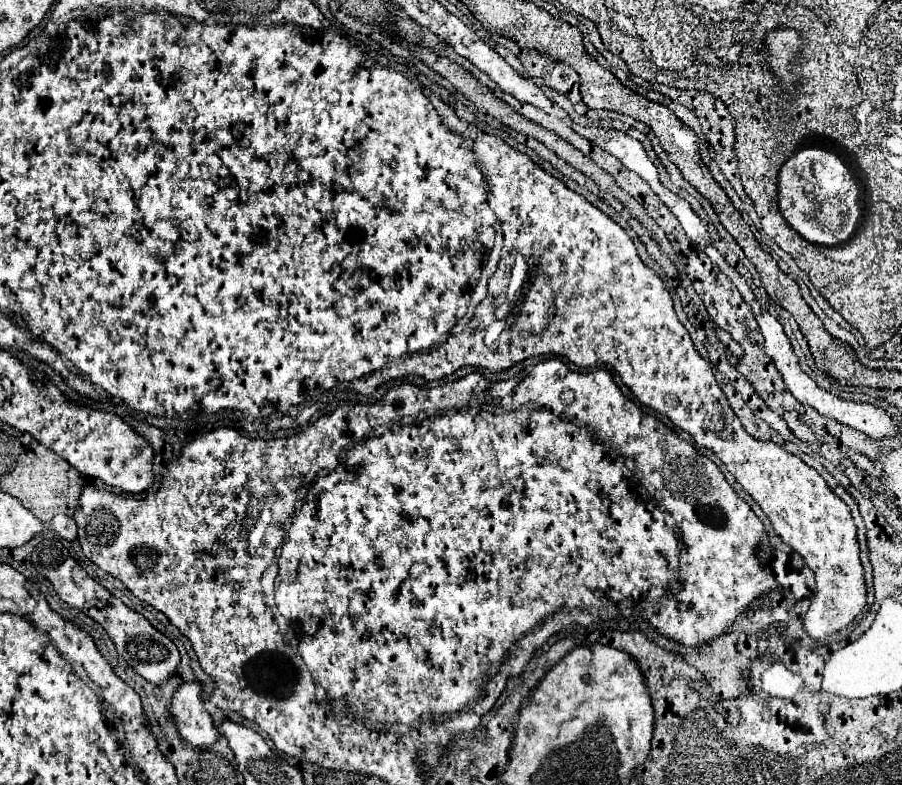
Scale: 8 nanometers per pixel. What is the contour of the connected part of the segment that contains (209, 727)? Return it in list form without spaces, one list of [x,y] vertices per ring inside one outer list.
[[[183,683],[177,693],[173,695],[171,707],[175,725],[183,741],[195,747],[209,747],[219,739],[219,727],[215,725],[213,717],[209,715],[203,699],[203,685]]]

